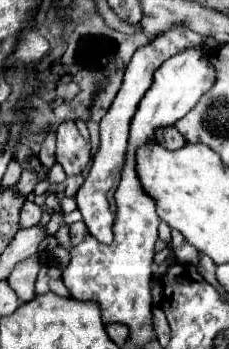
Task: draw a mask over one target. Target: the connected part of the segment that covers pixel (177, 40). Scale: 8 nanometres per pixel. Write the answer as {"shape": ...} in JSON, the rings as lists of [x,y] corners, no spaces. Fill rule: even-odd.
{"shape":[[[176,26],[174,30],[164,32],[162,36],[158,36],[154,42],[138,48],[138,52],[132,56],[130,64],[126,66],[122,88],[120,88],[118,96],[114,98],[108,114],[100,122],[100,146],[98,146],[98,152],[94,156],[94,164],[90,168],[88,178],[84,180],[84,184],[80,186],[80,190],[76,194],[78,210],[84,216],[84,224],[88,226],[90,234],[96,236],[96,240],[100,240],[102,244],[112,242],[112,224],[114,224],[114,212],[116,212],[114,190],[120,182],[120,170],[124,166],[124,152],[126,152],[126,146],[128,146],[128,128],[130,128],[130,120],[132,120],[132,116],[138,108],[138,102],[142,100],[142,96],[150,88],[154,70],[166,58],[172,58],[174,54],[178,54],[182,50],[188,50],[190,46],[202,46],[202,44],[204,44],[204,36],[192,32],[186,26]]]}

